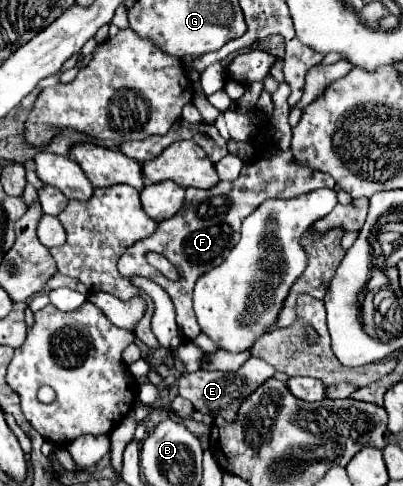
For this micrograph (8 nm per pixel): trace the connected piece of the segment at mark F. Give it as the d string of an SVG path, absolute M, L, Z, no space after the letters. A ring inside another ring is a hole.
M263 141L263 149L261 149L259 157L255 157L255 161L251 161L251 163L245 163L235 181L221 181L211 191L199 191L193 187L187 189L183 211L179 211L179 215L159 223L157 231L155 231L155 235L151 235L151 239L143 239L143 241L135 243L135 247L129 247L125 251L125 255L119 259L119 273L127 279L133 275L149 277L159 287L163 287L175 305L177 325L179 325L183 337L195 339L201 333L201 329L197 325L197 319L193 315L193 305L191 305L193 285L203 273L211 271L213 267L223 263L223 259L227 259L229 251L239 241L239 229L241 229L243 219L249 217L271 195L277 195L277 199L291 199L297 195L309 193L313 189L319 189L319 187L333 189L335 187L333 177L301 165L293 157L291 151L283 151L277 145ZM149 251L155 251L155 253L161 253L163 257L167 257L179 271L181 279L173 283L173 281L165 279L163 275L159 275L145 259L145 255Z

